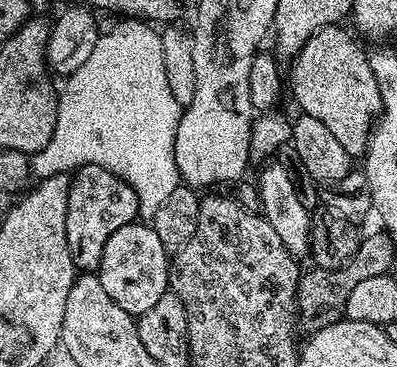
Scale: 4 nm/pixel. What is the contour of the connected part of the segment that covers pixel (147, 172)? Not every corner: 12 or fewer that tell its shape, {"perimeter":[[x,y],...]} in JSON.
{"perimeter":[[119,19],[73,75],[36,178],[105,167],[139,217],[181,185],[160,30]]}

